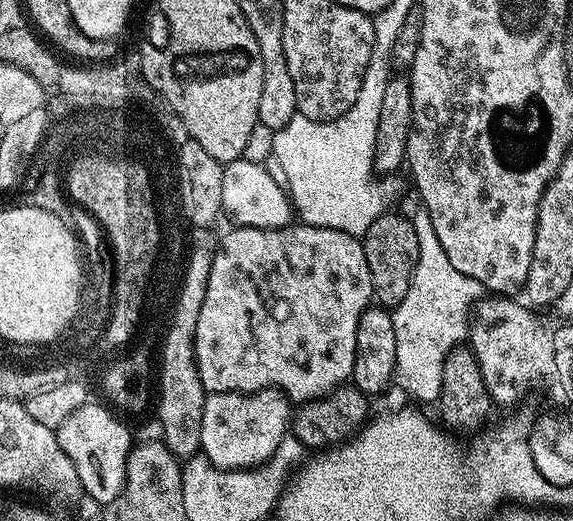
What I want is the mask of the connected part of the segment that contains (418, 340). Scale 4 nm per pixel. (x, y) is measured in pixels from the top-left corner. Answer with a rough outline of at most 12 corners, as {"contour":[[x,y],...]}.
{"contour":[[425,209],[392,308],[396,387],[442,398],[446,358],[484,289],[448,261]]}

